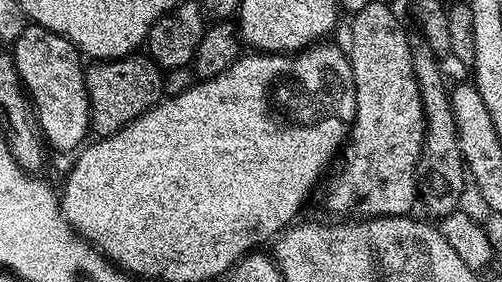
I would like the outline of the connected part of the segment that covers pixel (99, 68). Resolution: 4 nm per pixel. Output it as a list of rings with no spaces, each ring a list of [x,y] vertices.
[[[131,54],[118,60],[99,60],[86,68],[86,92],[90,96],[90,126],[95,137],[111,136],[163,99],[164,72],[149,55]]]

